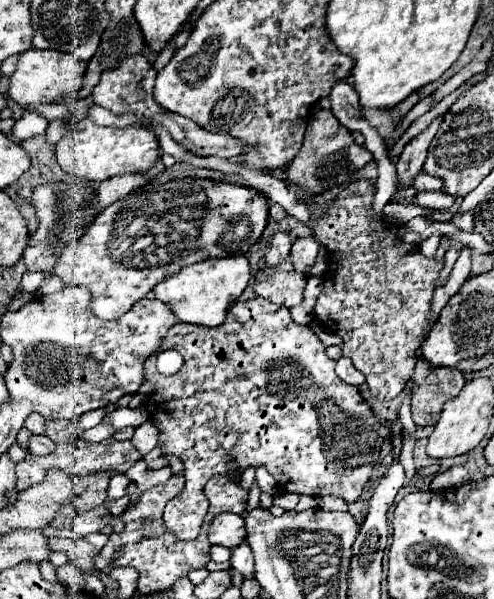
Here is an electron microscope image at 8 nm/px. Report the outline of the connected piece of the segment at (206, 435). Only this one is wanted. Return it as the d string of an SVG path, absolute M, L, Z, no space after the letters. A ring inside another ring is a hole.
M265 298L233 304L221 328L175 324L161 342L161 348L145 362L145 378L155 382L155 392L147 400L147 412L159 424L163 454L177 456L185 466L185 488L167 502L163 512L163 524L177 540L189 542L199 536L209 508L203 492L205 482L229 470L227 458L237 460L237 468L241 470L265 466L281 490L309 496L333 494L345 502L355 502L361 496L379 460L381 438L359 388L337 378L335 360L325 354L323 342L309 326L293 322L285 306L277 306ZM171 348L183 356L183 366L177 374L165 376L157 370L155 360L159 352Z

